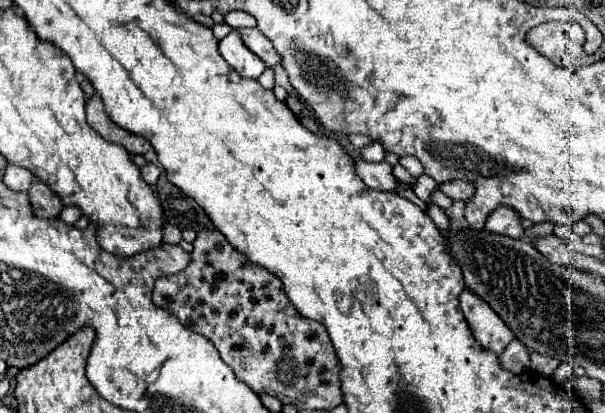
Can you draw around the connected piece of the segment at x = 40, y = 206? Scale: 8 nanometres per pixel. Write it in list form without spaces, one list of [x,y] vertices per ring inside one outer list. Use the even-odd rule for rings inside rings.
[[[33,180],[31,188],[27,190],[27,196],[31,202],[31,210],[37,218],[57,218],[63,208],[61,198],[39,180]]]

